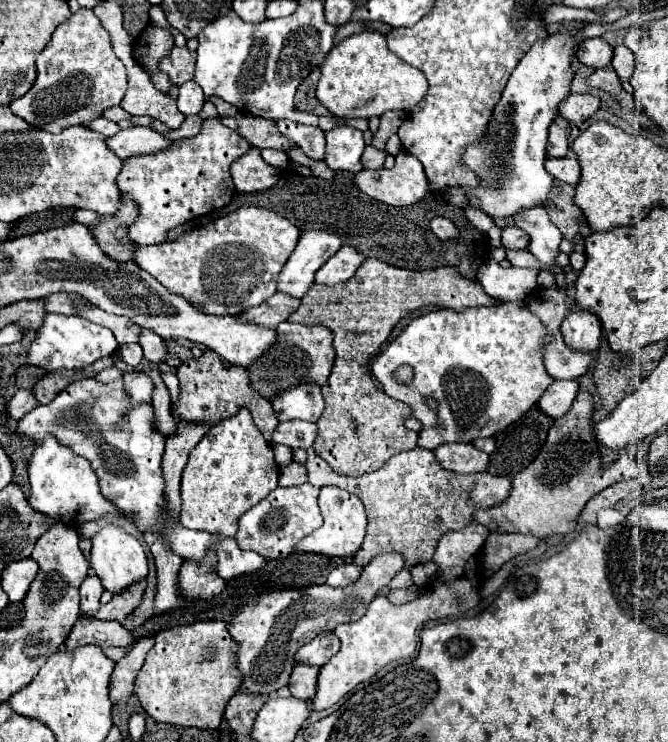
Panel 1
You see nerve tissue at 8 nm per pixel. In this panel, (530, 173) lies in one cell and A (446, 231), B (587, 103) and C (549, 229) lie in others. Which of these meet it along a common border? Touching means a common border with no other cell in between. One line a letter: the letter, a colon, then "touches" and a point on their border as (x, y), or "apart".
A: apart
B: touches (559, 104)
C: touches (525, 208)

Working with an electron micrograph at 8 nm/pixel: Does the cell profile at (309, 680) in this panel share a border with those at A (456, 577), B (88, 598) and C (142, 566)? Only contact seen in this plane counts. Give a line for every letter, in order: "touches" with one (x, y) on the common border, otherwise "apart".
A: touches (315, 685)
B: apart
C: apart

